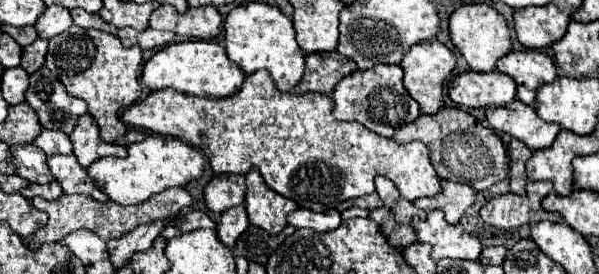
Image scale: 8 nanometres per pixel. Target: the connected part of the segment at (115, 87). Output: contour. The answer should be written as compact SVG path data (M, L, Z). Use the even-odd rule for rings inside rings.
M71 26L49 40L45 66L59 76L69 94L87 102L89 114L99 124L101 138L105 142L115 142L127 134L121 112L133 106L141 96L139 74L143 66L143 52L139 46L125 48L115 34Z

